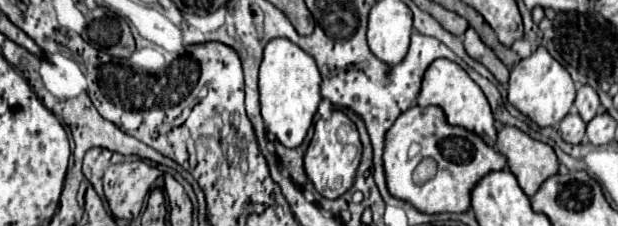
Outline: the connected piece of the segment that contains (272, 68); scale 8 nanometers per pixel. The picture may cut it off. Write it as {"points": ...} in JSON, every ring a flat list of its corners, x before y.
{"points":[[275,37,265,45,263,63,259,69,261,115,267,131,273,133,285,147,299,147,305,139,321,101,319,85,321,75,315,65,315,59,301,47,283,37]]}

